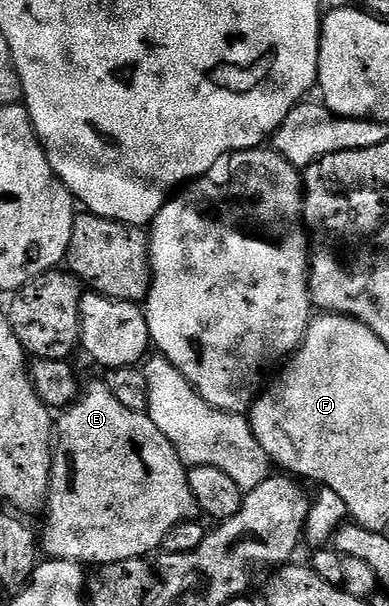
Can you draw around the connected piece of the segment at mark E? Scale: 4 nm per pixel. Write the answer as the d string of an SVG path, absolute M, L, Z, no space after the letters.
M97 379L86 384L76 403L56 418L48 513L45 530L42 528L39 533L39 549L46 558L73 561L82 567L104 567L136 557L145 559L150 556L148 553L156 554L163 535L179 523L194 520L199 510L195 495L191 495L189 469L167 435L155 427L148 412L123 407L123 403L111 395L104 380Z

